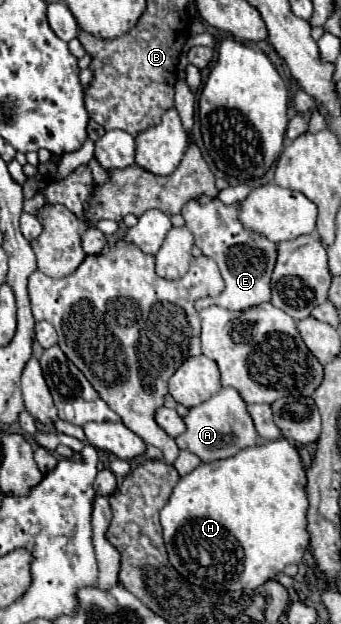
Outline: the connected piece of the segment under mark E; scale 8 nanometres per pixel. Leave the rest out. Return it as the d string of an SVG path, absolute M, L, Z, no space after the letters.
M217 198L209 202L191 200L183 208L185 226L195 234L195 244L203 252L203 256L213 258L223 274L225 290L215 298L201 298L195 302L197 310L203 310L207 306L221 306L227 310L247 310L251 306L259 306L263 302L271 300L271 272L277 258L277 248L271 240L263 238L261 234L255 234L251 230L245 230L237 218L237 204L225 206Z

